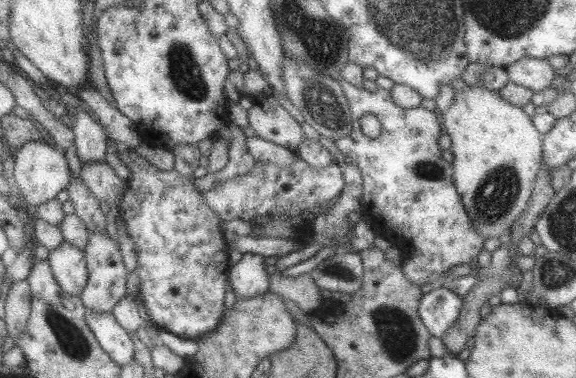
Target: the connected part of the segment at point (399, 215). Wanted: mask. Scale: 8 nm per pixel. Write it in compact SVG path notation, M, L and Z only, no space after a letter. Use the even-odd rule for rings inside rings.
M338 80L350 109L352 130L347 137L333 139L337 149L350 157L352 164L359 168L362 177L361 214L371 224L372 230L386 238L392 246L407 251L407 261L401 261L400 268L405 280L413 285L434 285L441 274L445 274L454 265L469 265L474 271L477 268L477 256L483 247L483 239L467 219L460 197L453 185L452 164L445 161L437 138L441 133L439 121L435 113L424 107L415 106L411 109L397 107L391 99L390 90L376 87L374 92L359 89L344 80ZM364 113L371 113L381 124L377 137L369 139L360 130L358 119Z

